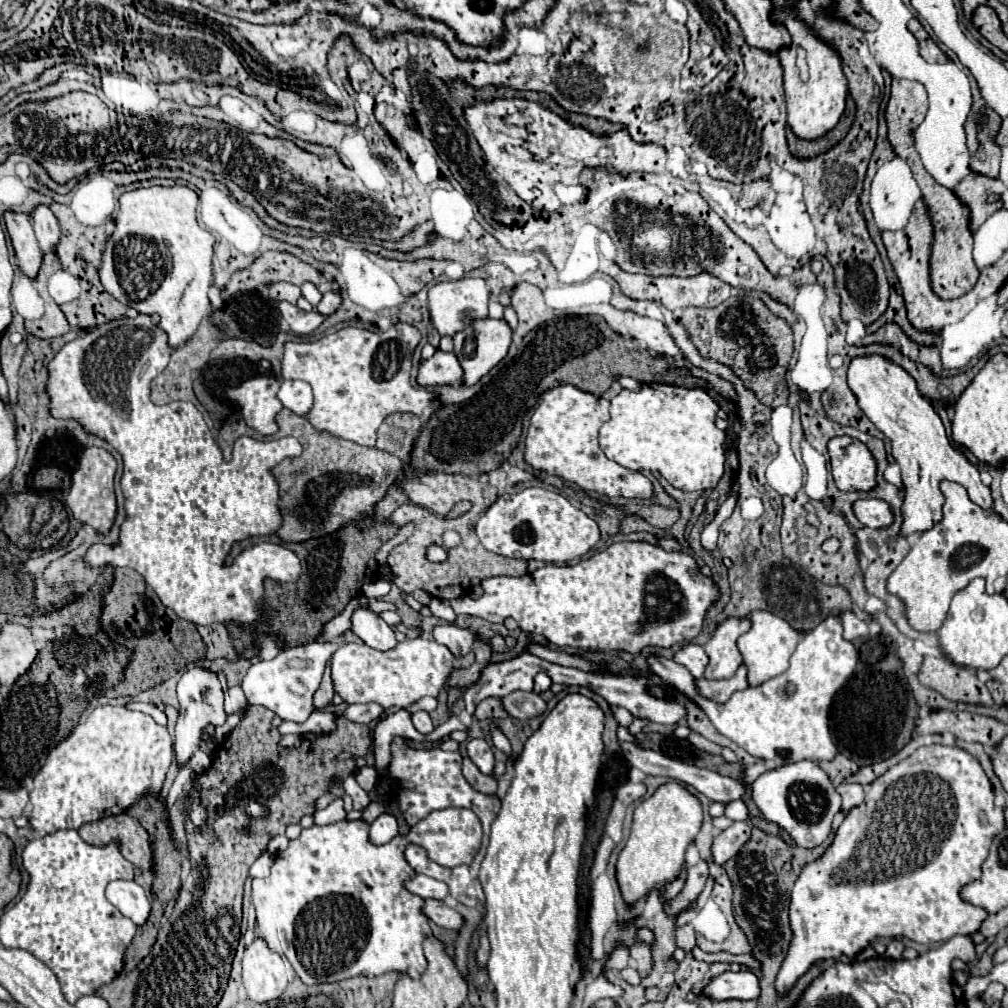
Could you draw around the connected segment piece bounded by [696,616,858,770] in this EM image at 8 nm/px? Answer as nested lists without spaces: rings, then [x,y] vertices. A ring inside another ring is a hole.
[[[828,616],[814,630],[806,632],[790,658],[790,668],[758,688],[734,692],[726,704],[698,700],[716,730],[734,740],[748,754],[766,762],[766,768],[780,768],[800,760],[834,760],[836,746],[828,728],[828,710],[834,695],[852,676],[858,662],[858,650],[842,638],[838,616]]]

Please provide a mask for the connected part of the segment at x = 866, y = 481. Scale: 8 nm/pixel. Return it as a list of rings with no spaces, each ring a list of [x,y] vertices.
[[[836,436],[828,442],[832,478],[844,492],[868,492],[876,484],[876,464],[870,450],[850,436]]]

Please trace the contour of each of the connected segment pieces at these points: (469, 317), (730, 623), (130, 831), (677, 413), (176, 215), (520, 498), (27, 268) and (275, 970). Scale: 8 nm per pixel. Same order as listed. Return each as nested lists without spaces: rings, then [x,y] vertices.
[[[462,278],[456,282],[440,282],[428,290],[428,306],[432,324],[440,336],[454,336],[464,330],[472,320],[484,320],[488,316],[490,292],[482,278]]]
[[[726,618],[716,628],[712,638],[704,646],[710,658],[704,670],[704,678],[724,680],[734,676],[734,672],[742,664],[742,654],[738,652],[736,640],[738,636],[742,636],[742,632],[746,632],[746,628],[750,628],[750,620],[746,618]]]
[[[126,812],[82,824],[78,828],[78,834],[88,844],[98,844],[98,846],[108,844],[110,840],[120,840],[122,854],[126,856],[128,862],[132,862],[140,870],[152,872],[154,868],[148,832],[142,828],[142,824],[136,818],[128,816]]]
[[[644,384],[640,392],[630,392],[630,390],[622,390],[616,398],[612,398],[612,406],[610,406],[610,420],[600,428],[600,448],[604,450],[604,454],[618,462],[624,468],[630,470],[658,470],[674,488],[680,490],[712,490],[716,488],[716,484],[720,482],[722,474],[724,474],[724,438],[726,434],[722,430],[716,428],[714,420],[716,420],[716,412],[718,412],[718,404],[702,390],[702,388],[680,388],[680,386],[668,386],[668,384]]]
[[[154,186],[154,188],[138,188],[134,192],[122,194],[116,232],[110,236],[106,244],[102,268],[100,268],[102,286],[116,300],[138,310],[138,314],[160,316],[158,328],[166,332],[168,346],[172,348],[186,344],[198,330],[202,318],[210,314],[208,290],[212,286],[214,236],[198,226],[194,216],[196,204],[198,204],[196,192],[186,186],[172,186],[172,188]]]
[[[544,488],[502,494],[476,522],[476,534],[490,552],[522,560],[534,558],[550,564],[582,558],[600,540],[600,530],[594,520],[574,508],[564,496]]]
[[[6,212],[4,222],[6,222],[8,234],[10,234],[20,270],[24,272],[24,276],[34,280],[38,276],[40,266],[42,266],[42,250],[38,248],[38,240],[34,240],[30,216]]]
[[[256,938],[246,948],[242,970],[246,994],[258,1004],[278,1000],[294,978],[290,962],[284,956],[270,952],[266,944],[262,944],[262,938]]]

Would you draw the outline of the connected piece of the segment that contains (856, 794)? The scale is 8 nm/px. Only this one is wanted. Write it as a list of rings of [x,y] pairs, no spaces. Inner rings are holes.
[[[844,782],[844,784],[840,784],[836,788],[836,792],[842,798],[842,810],[844,812],[850,812],[852,808],[860,806],[862,800],[864,800],[864,790],[862,790],[860,784],[848,784],[848,782]]]

